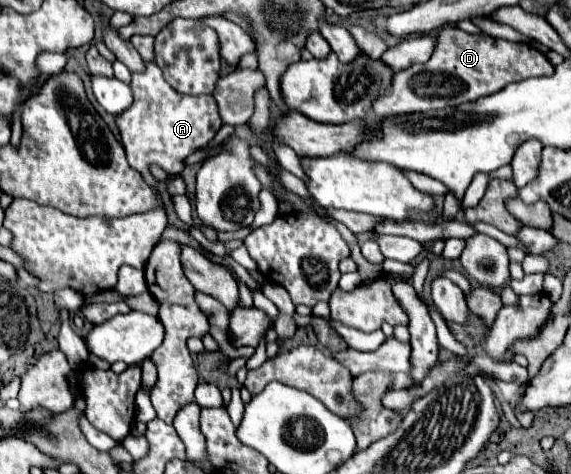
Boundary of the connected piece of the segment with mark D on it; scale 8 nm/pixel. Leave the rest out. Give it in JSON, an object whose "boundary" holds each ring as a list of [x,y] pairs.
{"boundary":[[[454,26],[442,28],[436,38],[438,46],[432,58],[424,64],[414,64],[408,70],[396,72],[392,90],[386,96],[374,100],[372,110],[378,118],[458,106],[482,96],[490,96],[512,82],[534,76],[550,76],[550,68],[554,68],[548,58],[532,44],[494,40],[488,34],[468,34]]]}

